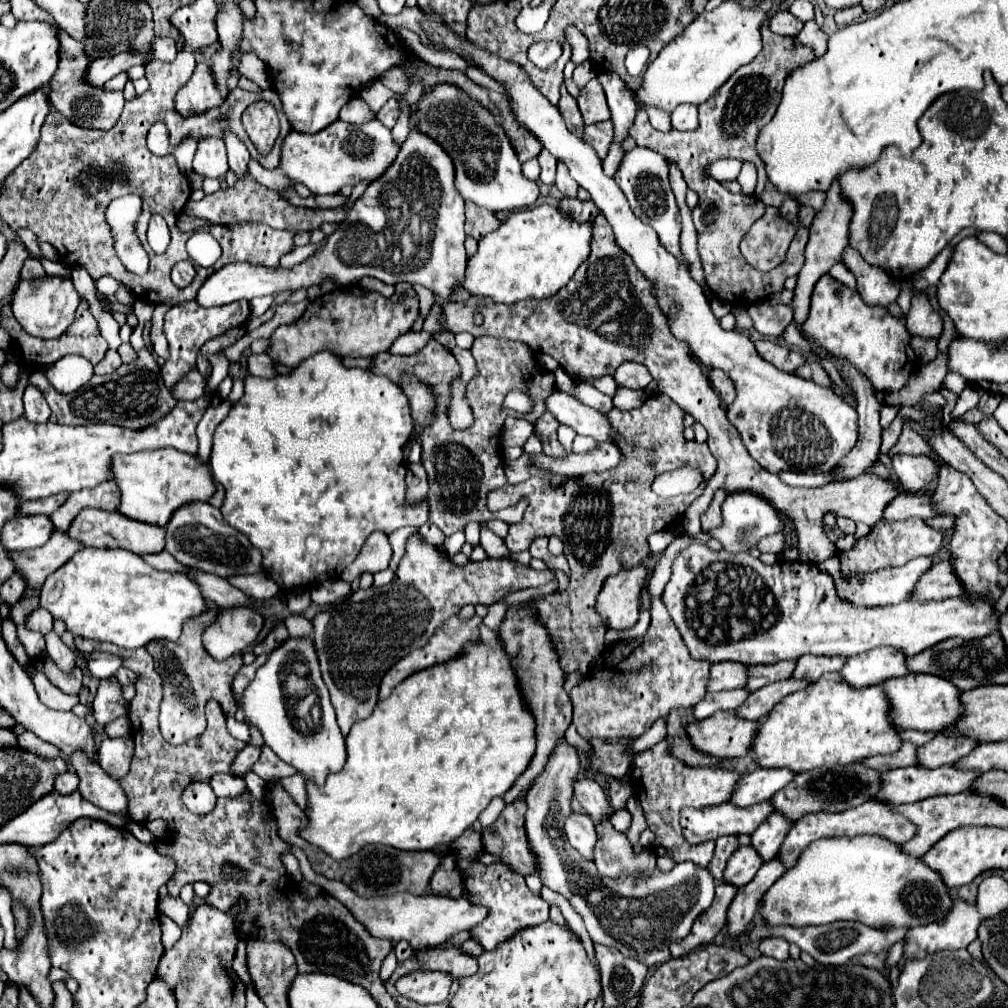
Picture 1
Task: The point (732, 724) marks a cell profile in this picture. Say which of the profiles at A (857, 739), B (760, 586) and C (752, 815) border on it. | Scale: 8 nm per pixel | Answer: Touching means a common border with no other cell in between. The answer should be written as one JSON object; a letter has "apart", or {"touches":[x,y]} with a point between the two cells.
{"A":{"touches":[752,738]},"B":"apart","C":"apart"}

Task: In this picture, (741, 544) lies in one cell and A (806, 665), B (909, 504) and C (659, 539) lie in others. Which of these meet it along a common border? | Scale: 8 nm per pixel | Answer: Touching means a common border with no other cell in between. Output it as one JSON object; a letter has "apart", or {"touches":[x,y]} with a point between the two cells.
{"A":"apart","B":"apart","C":"apart"}

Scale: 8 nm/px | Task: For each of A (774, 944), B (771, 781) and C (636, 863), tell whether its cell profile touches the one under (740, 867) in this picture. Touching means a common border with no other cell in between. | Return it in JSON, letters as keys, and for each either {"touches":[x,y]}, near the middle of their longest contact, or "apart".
{"A":"apart","B":"apart","C":"apart"}

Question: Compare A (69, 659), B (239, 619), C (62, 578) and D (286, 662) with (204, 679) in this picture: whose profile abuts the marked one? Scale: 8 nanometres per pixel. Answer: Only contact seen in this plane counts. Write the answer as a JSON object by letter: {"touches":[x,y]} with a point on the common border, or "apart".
{"A":"apart","B":{"touches":[205,648]},"C":{"touches":[181,627]},"D":{"touches":[235,706]}}

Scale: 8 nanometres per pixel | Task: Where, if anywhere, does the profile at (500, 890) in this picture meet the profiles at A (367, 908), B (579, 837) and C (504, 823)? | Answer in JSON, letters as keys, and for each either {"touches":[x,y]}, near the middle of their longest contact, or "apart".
{"A":{"touches":[468,900]},"B":"apart","C":{"touches":[512,867]}}

